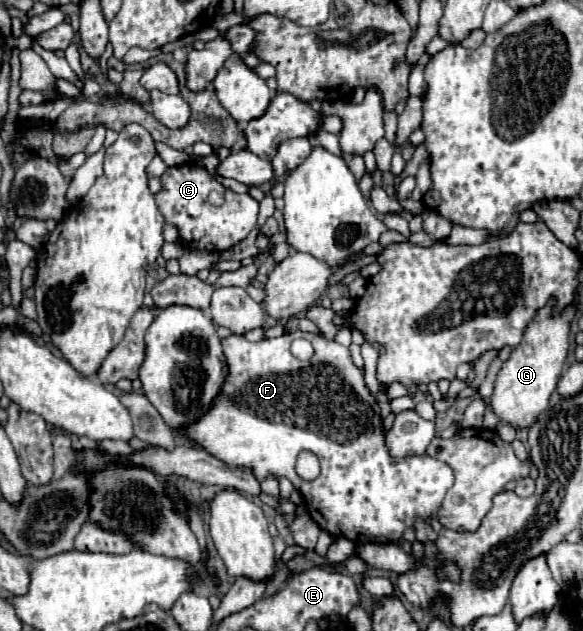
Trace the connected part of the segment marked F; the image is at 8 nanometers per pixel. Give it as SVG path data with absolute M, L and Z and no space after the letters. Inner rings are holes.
M285 333L277 339L263 339L251 343L245 337L231 335L221 341L227 361L227 377L221 387L221 393L213 399L213 405L203 413L189 429L175 433L181 439L199 445L213 457L225 461L227 465L249 469L257 481L271 477L287 477L295 489L305 497L307 511L311 519L333 537L347 537L353 543L397 543L407 527L413 527L417 517L429 521L437 513L447 489L453 485L453 471L449 465L421 455L391 459L383 433L381 433L381 415L375 397L367 391L363 381L363 371L357 369L351 361L347 347L337 341L323 339L313 333ZM303 337L311 341L315 353L309 361L297 361L289 345L293 339ZM301 449L313 451L321 461L321 475L315 481L301 481L295 473L295 459Z

